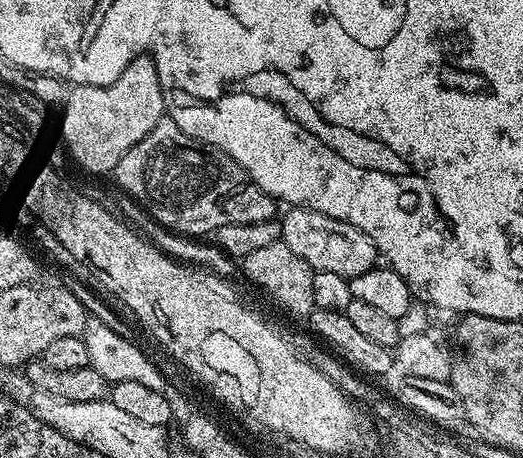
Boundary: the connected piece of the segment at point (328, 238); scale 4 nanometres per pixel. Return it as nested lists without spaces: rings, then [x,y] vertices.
[[[296,206],[286,211],[288,214],[281,218],[283,223],[283,236],[281,241],[295,255],[301,256],[305,264],[309,264],[314,271],[333,272],[336,276],[345,276],[349,280],[361,276],[361,272],[369,272],[380,261],[379,249],[365,236],[361,228],[353,228],[353,224],[345,224],[341,220],[333,220],[333,216],[325,216],[321,212],[313,212],[309,208]]]

